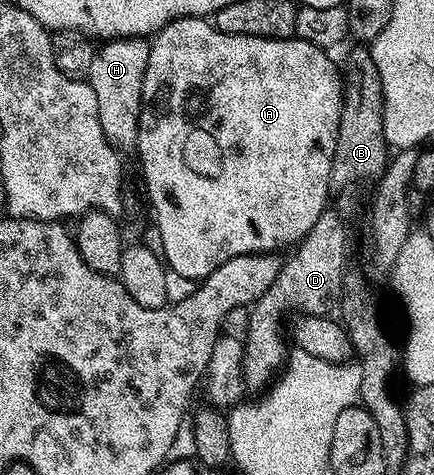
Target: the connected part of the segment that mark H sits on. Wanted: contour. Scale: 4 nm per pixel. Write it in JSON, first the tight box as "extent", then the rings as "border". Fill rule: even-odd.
{"extent":[88,38,150,152],"border":[[[149,38],[140,39],[112,39],[103,42],[92,57],[92,69],[88,82],[92,93],[96,93],[96,113],[100,113],[100,129],[104,129],[104,137],[111,146],[119,152],[133,152],[138,146],[138,122],[142,112],[142,90],[144,89],[144,73],[148,69],[150,56]]]}

